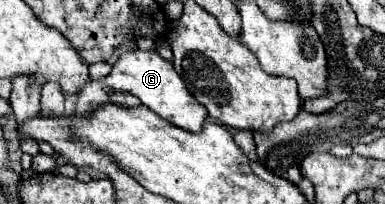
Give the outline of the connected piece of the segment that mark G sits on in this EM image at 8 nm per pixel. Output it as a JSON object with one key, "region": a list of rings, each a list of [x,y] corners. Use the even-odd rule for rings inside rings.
{"region":[[[134,49],[134,51],[126,51],[118,57],[118,61],[112,65],[112,73],[102,81],[102,83],[86,83],[84,91],[78,97],[76,103],[76,113],[88,113],[94,107],[102,105],[108,101],[108,93],[110,91],[126,91],[136,95],[142,105],[146,105],[148,109],[152,109],[158,117],[162,117],[164,121],[186,129],[186,131],[200,131],[204,119],[208,117],[206,109],[192,97],[192,93],[186,89],[184,81],[178,77],[178,73],[174,71],[174,65],[166,59],[162,59],[158,55],[158,51],[142,51],[142,49]]]}

